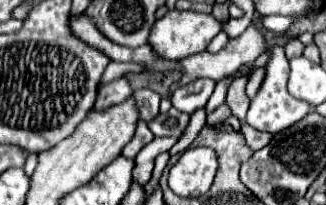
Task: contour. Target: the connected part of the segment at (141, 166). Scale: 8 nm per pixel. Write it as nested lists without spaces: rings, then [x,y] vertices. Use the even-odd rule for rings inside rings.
[[[156,137],[152,142],[149,142],[135,158],[135,168],[133,168],[133,180],[137,180],[139,184],[147,184],[153,172],[153,162],[161,152],[171,150],[171,147],[177,142],[177,138],[171,137]]]

